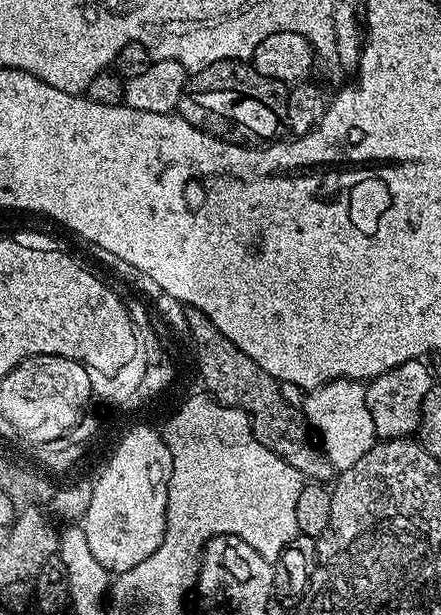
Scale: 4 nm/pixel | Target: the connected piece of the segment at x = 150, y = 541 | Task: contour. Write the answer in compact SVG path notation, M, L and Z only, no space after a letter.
M142 424L139 428L134 428L118 445L114 448L114 453L110 456L110 461L102 468L102 473L96 479L96 510L98 508L98 540L96 536L96 553L101 567L106 567L111 574L121 574L132 570L132 566L140 566L140 562L144 562L144 558L148 558L148 554L152 554L160 546L160 542L166 533L166 511L168 510L168 486L172 478L172 454L166 445L166 437L161 431L158 432L148 425Z

